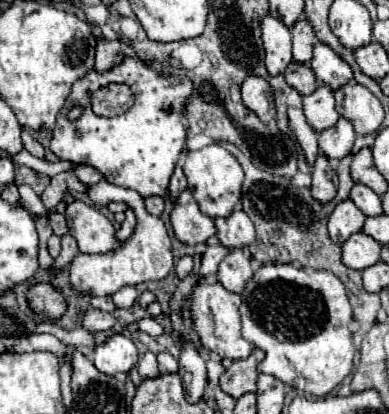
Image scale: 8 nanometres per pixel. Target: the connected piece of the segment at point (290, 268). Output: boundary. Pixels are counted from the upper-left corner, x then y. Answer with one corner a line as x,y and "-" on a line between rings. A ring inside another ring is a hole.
265,264
245,286
241,304
243,338
265,352
259,372
279,378
295,390
327,396
353,368
353,340
347,324
351,304
345,286
331,272
307,272
293,264

